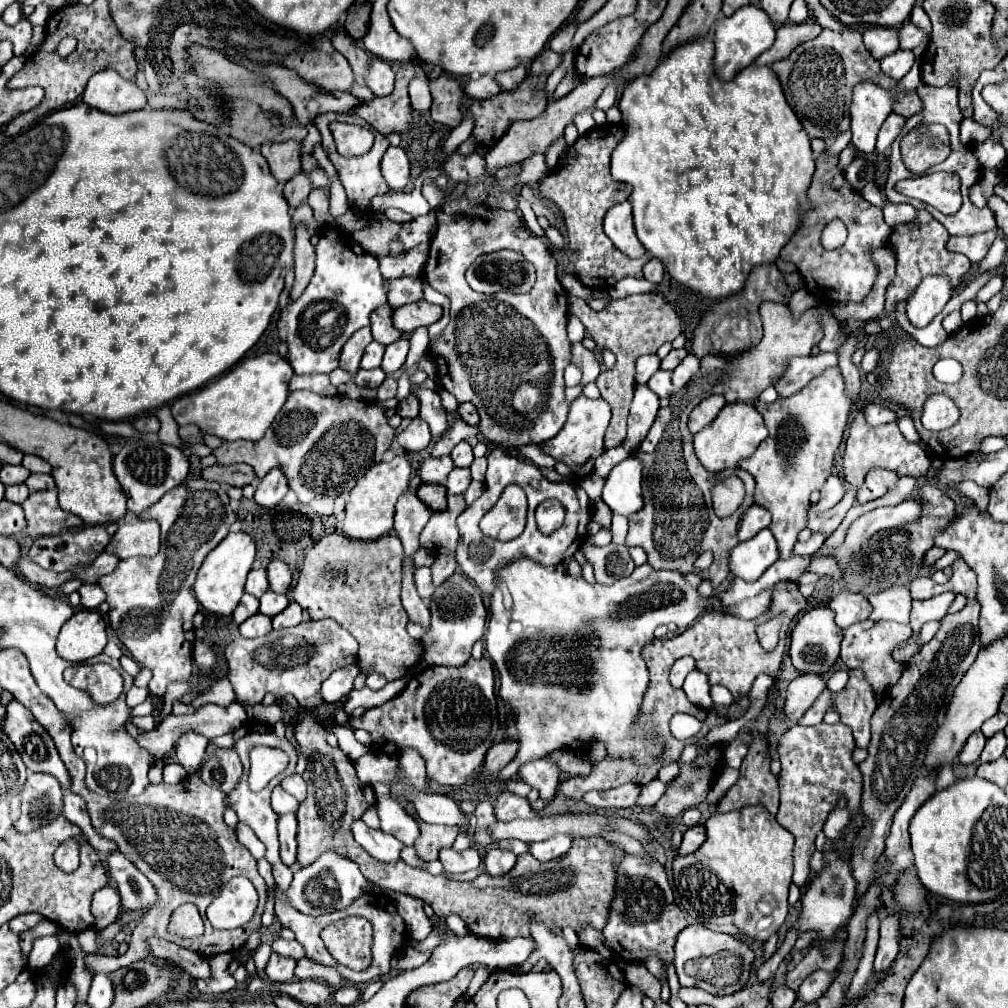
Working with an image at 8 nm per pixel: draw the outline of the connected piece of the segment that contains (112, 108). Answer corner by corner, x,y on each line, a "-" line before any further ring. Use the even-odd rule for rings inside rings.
105,69
89,79
83,93
83,103
89,103
89,107
105,113
127,113
143,109
147,99
133,81
123,79
113,69

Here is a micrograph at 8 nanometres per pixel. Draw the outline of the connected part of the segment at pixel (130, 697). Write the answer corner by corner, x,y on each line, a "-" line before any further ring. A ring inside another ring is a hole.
133,685
133,687
127,691
127,703
129,703
129,707
135,707
135,705
143,703
143,701
147,699
147,695
149,695
147,689
141,689
141,687
135,687
135,685

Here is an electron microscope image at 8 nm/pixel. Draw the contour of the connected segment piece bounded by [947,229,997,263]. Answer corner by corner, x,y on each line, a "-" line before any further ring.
997,229
981,235
971,235
971,237
951,237
947,241
947,249
953,253
967,255
971,263
979,263
987,255
995,237
997,237

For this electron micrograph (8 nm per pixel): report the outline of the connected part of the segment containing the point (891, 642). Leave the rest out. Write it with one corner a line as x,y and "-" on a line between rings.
869,619
855,623
845,629
845,637
841,643
841,661
849,669
861,669
865,673
865,677
869,679
869,685
873,687
873,691
883,693
889,687
893,687
893,683
897,683
897,679
901,679
903,665
893,659
893,651
899,643
907,641
909,637
911,637
909,625
891,623
891,621
877,621
875,623

